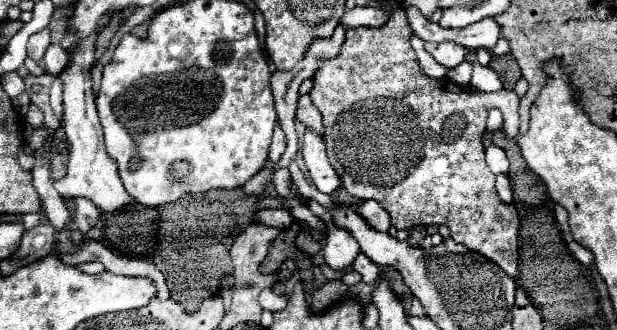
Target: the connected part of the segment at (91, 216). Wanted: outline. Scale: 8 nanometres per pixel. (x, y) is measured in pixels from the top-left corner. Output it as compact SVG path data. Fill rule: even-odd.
M76 199L76 201L74 201L72 221L74 221L74 225L76 225L82 233L86 233L88 229L92 229L92 227L96 225L98 215L100 215L100 213L98 213L96 205L90 203L88 199Z

